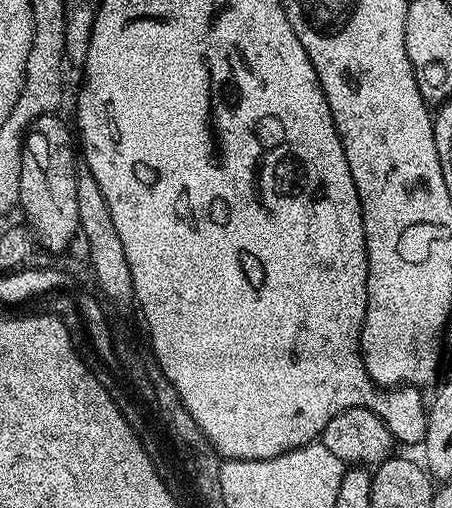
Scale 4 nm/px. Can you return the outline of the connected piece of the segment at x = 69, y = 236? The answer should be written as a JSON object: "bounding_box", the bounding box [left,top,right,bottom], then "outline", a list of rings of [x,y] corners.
{"bounding_box":[19,113,79,253],"outline":[[[44,113],[29,124],[21,143],[19,175],[19,209],[25,212],[24,220],[33,230],[36,244],[53,253],[63,252],[72,243],[73,236],[76,238],[79,233],[79,202],[75,199],[79,157],[75,152],[74,134],[71,129],[69,134],[68,127],[59,118],[52,113]]]}

